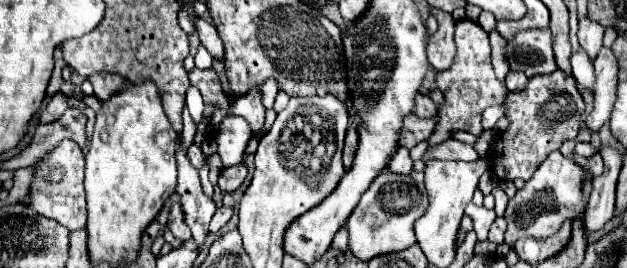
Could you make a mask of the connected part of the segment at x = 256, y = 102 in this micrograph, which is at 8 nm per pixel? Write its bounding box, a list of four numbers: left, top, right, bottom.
[233,88,265,134]

